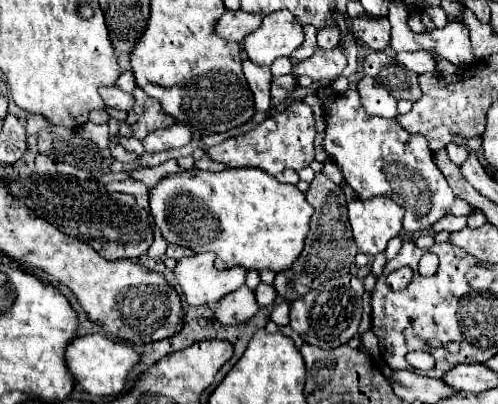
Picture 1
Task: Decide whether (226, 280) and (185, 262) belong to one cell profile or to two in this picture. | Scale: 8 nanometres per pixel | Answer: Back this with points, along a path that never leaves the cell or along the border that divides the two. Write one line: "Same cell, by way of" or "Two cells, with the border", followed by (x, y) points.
Same cell, by way of (218, 281)

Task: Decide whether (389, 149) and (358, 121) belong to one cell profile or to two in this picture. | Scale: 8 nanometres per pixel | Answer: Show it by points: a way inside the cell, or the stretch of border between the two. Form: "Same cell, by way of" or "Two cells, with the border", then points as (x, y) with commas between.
Same cell, by way of (385, 149), (388, 138), (376, 138)

